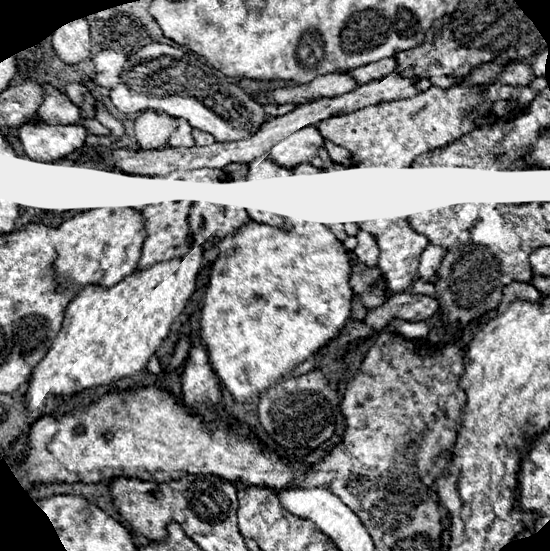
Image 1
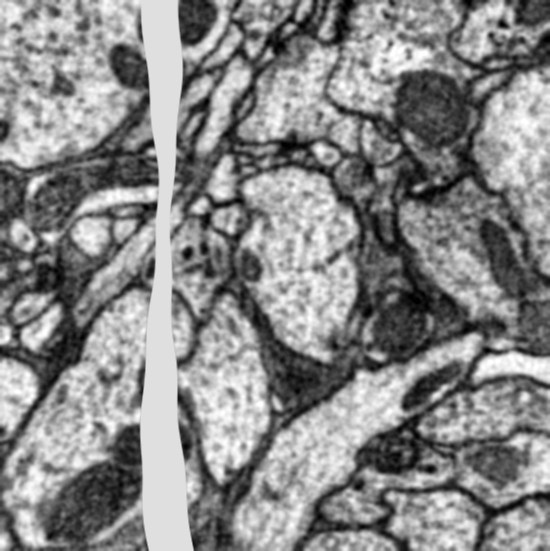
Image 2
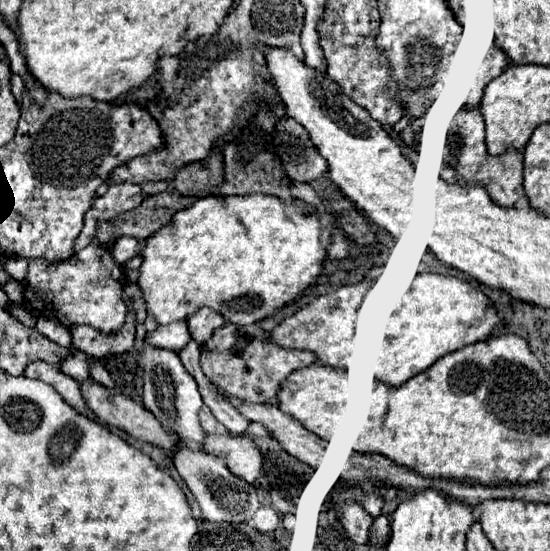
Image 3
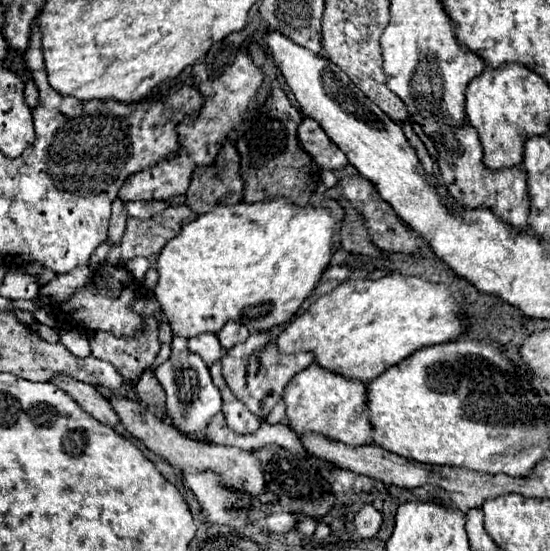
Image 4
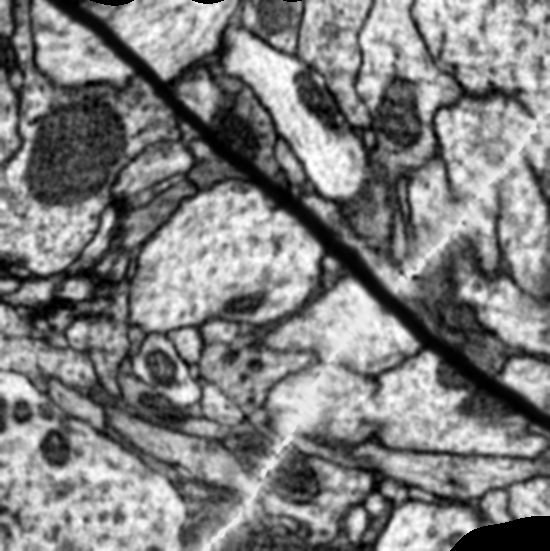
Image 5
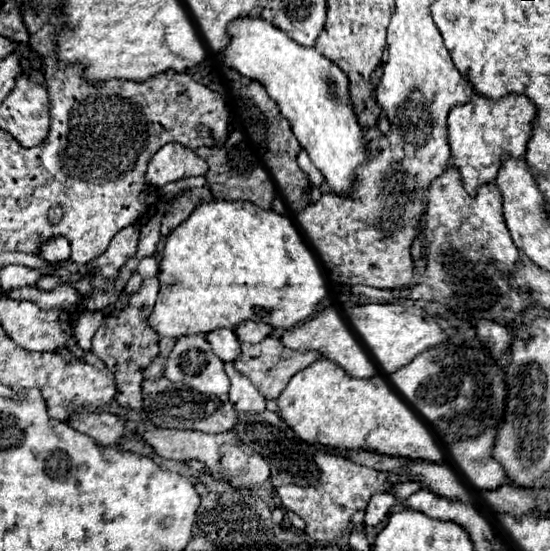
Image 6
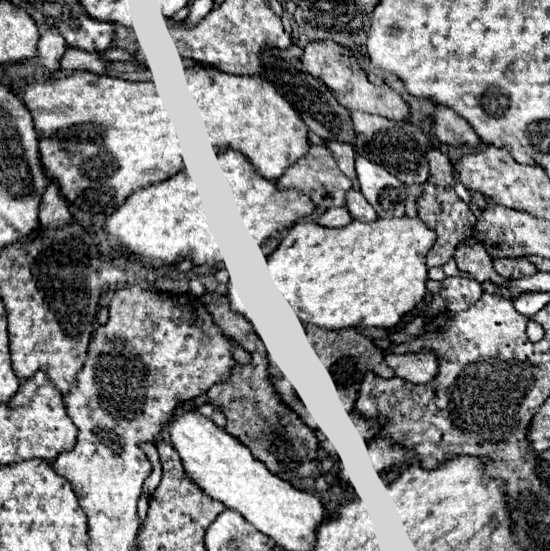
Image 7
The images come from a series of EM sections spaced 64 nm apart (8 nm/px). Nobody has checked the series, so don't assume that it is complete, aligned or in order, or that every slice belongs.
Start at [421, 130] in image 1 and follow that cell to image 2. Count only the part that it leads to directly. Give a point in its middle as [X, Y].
[289, 106]

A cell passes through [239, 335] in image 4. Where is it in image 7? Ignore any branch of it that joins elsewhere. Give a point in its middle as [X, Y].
[337, 216]

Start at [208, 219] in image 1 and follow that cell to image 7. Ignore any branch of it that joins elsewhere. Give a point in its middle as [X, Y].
[319, 177]

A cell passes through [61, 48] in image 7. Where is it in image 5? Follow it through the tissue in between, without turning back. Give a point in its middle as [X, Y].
[494, 504]

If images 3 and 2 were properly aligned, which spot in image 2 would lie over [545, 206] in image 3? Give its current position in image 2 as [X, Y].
[308, 548]

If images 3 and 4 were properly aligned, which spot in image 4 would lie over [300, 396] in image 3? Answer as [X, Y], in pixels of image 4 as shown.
[307, 395]

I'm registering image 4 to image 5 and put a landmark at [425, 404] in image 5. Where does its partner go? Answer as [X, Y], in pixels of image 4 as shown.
[412, 411]

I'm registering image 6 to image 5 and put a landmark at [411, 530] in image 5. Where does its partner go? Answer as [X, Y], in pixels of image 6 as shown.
[411, 533]

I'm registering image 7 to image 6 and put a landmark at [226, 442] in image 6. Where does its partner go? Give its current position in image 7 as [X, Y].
[346, 100]

